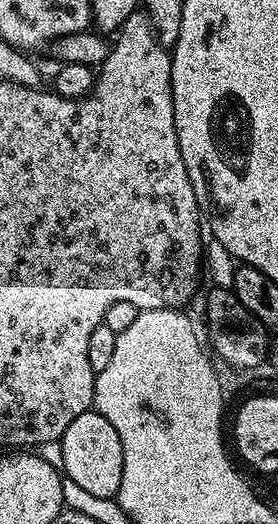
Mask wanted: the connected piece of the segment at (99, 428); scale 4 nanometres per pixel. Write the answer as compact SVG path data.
M99 411L81 413L81 417L75 418L69 429L65 429L59 444L63 458L61 471L66 478L93 493L93 497L116 498L122 475L121 437L117 437L117 429L113 429Z

